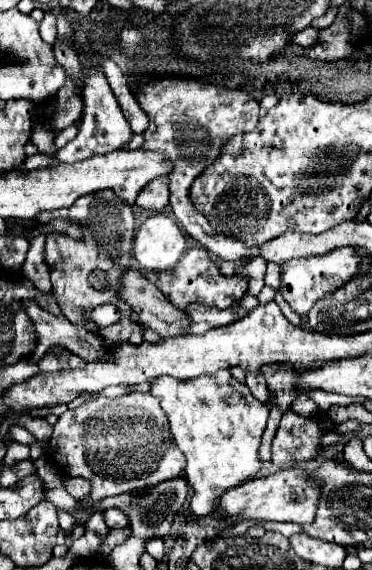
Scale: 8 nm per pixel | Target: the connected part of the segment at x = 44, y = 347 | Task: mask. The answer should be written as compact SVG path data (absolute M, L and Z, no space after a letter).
M33 300L25 304L25 312L29 312L29 318L33 320L33 324L37 324L38 344L34 352L29 355L31 362L38 362L53 346L63 346L73 354L81 356L85 362L91 362L93 358L105 358L109 354L99 338L95 338L83 326L71 324L63 314L53 316L37 308Z

